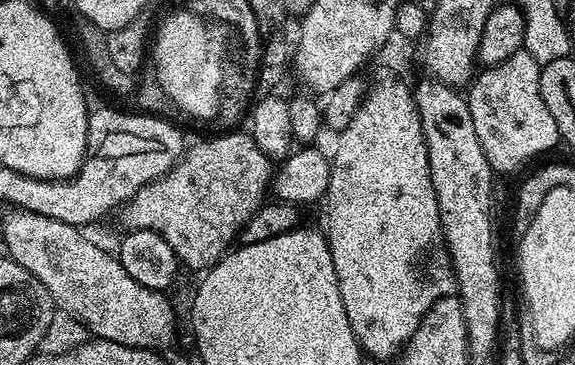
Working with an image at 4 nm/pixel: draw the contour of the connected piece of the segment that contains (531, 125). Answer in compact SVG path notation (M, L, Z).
M522 49L499 65L484 68L468 88L467 98L471 121L475 121L475 134L494 172L513 171L528 159L558 146L555 117L551 117L551 112L547 110L543 93L539 93L541 69L534 57Z

